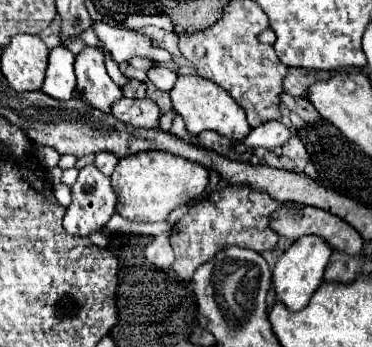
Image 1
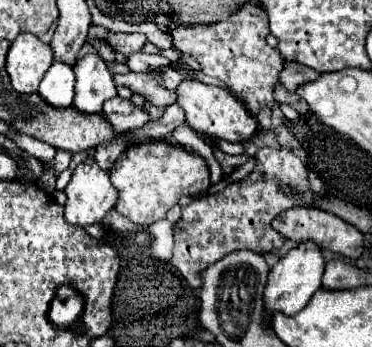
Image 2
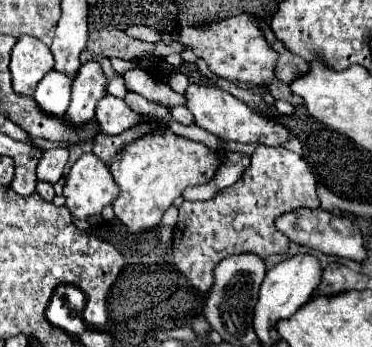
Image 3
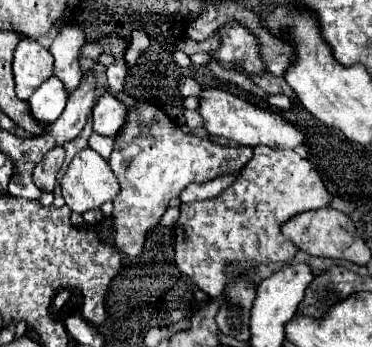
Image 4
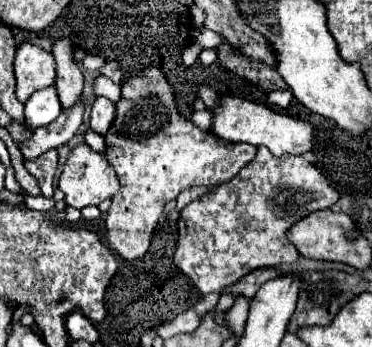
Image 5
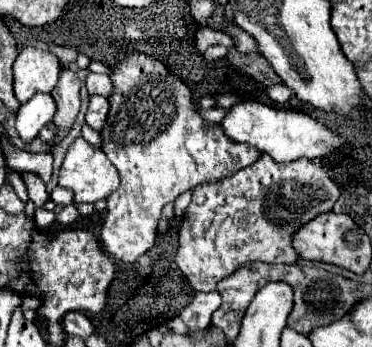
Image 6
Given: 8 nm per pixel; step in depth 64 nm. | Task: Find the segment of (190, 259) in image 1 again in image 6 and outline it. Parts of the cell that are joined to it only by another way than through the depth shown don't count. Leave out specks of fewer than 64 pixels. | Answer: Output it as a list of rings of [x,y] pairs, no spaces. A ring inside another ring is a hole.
[[[266,152],[248,168],[192,190],[192,202],[180,226],[176,264],[198,292],[216,290],[218,282],[252,262],[296,264],[292,232],[322,212],[330,212],[340,190],[312,160],[276,162]],[[234,236],[234,238],[228,238]]]

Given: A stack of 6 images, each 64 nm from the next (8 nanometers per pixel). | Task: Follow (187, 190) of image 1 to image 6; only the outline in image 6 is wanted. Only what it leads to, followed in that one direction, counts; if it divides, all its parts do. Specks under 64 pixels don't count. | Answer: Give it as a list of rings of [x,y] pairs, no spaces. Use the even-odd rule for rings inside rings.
[[[120,52],[124,54],[124,58],[118,66],[112,66],[110,78],[114,82],[114,94],[108,98],[110,112],[100,136],[102,150],[106,152],[108,160],[116,166],[122,182],[120,188],[112,196],[108,196],[108,210],[100,236],[104,250],[112,258],[122,262],[134,262],[148,248],[154,246],[160,212],[168,202],[174,202],[182,192],[192,190],[198,184],[224,180],[236,174],[238,170],[254,164],[260,156],[260,150],[250,144],[238,144],[230,140],[228,136],[224,136],[218,124],[202,122],[198,110],[192,104],[188,86],[178,76],[174,76],[162,62],[136,52]]]

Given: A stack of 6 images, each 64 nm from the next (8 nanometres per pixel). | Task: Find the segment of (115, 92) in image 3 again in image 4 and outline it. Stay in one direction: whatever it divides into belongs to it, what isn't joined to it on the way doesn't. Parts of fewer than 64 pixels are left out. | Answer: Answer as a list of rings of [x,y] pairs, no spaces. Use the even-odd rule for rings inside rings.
[[[116,59],[114,64],[107,67],[106,76],[110,92],[116,92],[116,94],[122,94],[122,92],[124,92],[124,80],[126,75],[127,67],[124,59]]]

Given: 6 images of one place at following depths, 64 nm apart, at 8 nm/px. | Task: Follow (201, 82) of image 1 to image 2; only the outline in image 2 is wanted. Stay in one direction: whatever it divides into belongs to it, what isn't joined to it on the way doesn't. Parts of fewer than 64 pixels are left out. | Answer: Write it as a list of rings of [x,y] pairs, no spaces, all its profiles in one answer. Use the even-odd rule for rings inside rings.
[[[184,80],[176,88],[176,96],[178,96],[176,104],[186,112],[186,124],[200,134],[212,134],[228,142],[248,142],[258,130],[258,122],[250,118],[244,104],[236,100],[226,88],[210,86],[198,80]]]

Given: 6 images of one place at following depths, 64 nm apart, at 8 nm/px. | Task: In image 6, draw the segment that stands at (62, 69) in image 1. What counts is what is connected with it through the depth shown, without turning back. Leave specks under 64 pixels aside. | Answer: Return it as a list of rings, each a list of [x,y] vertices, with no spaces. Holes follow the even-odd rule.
[[[36,94],[28,102],[24,102],[16,114],[16,128],[22,136],[22,140],[30,142],[36,138],[38,130],[44,124],[50,124],[56,114],[56,102],[52,100],[52,94]]]

